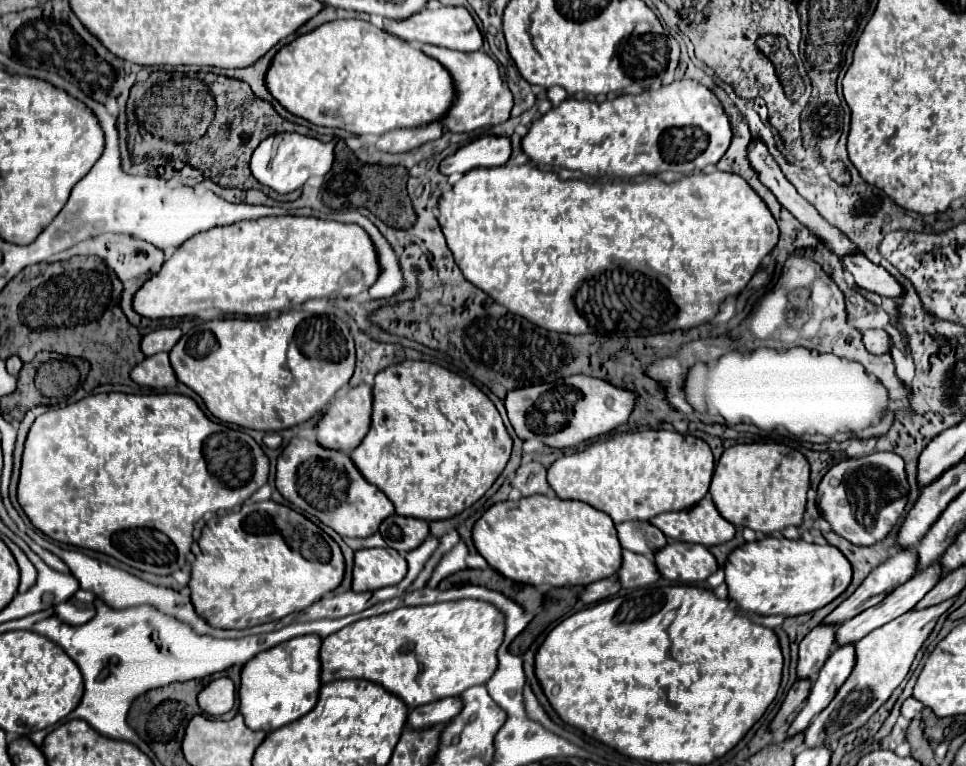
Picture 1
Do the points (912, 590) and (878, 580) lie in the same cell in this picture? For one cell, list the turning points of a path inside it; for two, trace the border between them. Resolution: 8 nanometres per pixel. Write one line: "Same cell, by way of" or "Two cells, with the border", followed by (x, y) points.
Two cells, with the border (844, 623), (856, 617), (859, 613), (863, 613), (863, 611), (881, 603), (889, 593), (895, 591), (897, 587), (904, 585), (917, 573)

